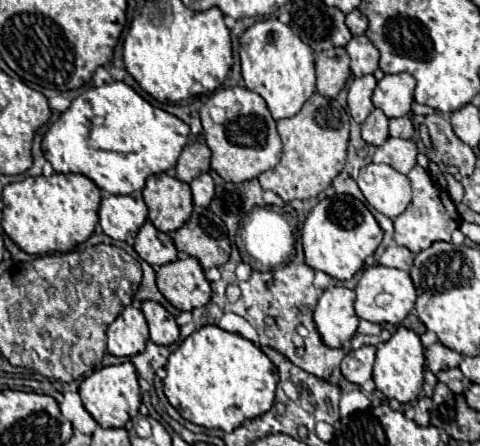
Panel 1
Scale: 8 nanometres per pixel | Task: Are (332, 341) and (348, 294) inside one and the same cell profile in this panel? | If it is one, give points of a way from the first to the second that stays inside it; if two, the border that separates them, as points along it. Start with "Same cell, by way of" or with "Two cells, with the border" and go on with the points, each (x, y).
Same cell, by way of (327, 322)

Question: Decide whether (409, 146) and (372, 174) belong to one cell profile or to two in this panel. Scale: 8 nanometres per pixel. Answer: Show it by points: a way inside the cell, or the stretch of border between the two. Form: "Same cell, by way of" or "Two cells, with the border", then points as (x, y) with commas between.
Two cells, with the border (372, 162), (390, 165), (391, 167), (393, 167), (393, 169), (399, 171), (399, 173), (407, 174)

